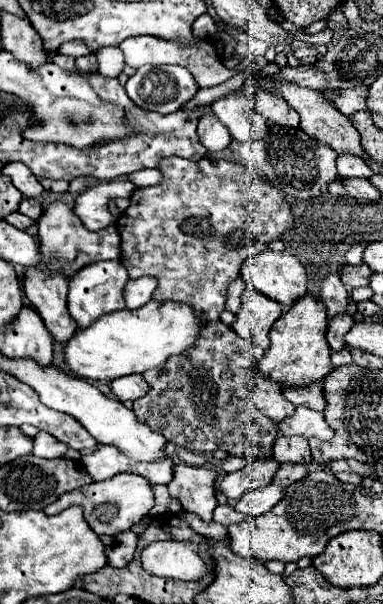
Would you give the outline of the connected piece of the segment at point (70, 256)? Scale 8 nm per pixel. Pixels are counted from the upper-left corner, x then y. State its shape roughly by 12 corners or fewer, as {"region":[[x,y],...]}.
{"region":[[51,203],[37,221],[41,269],[73,277],[121,257],[115,225],[83,227],[71,207]]}

